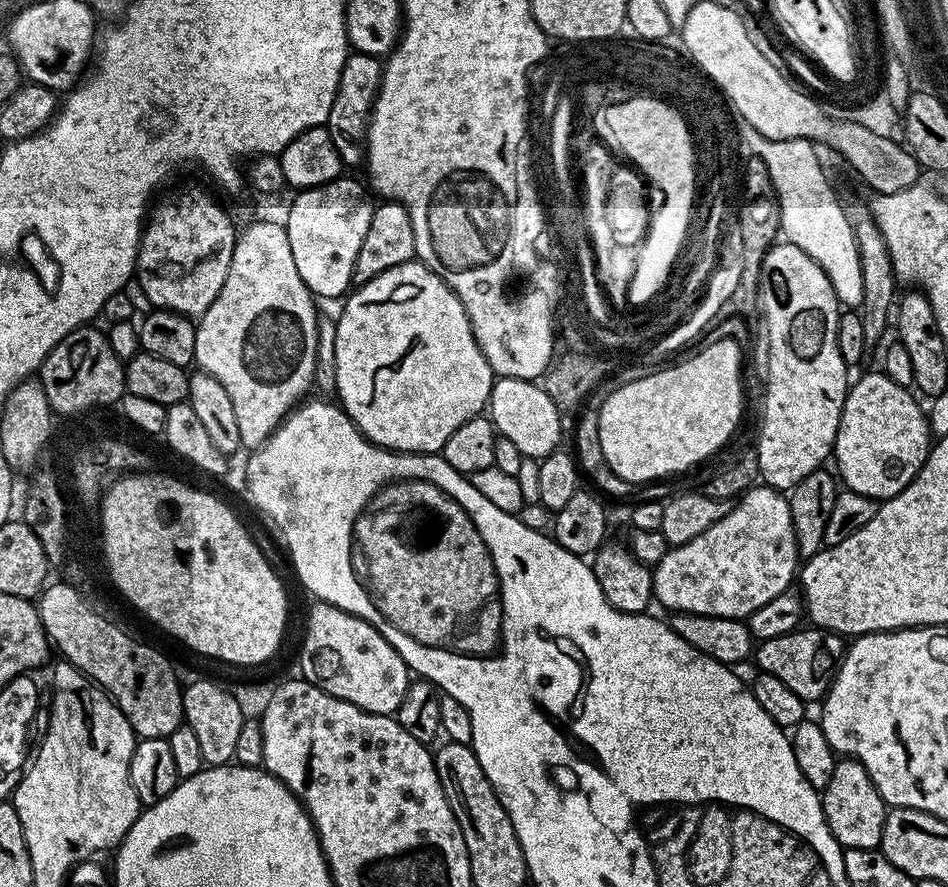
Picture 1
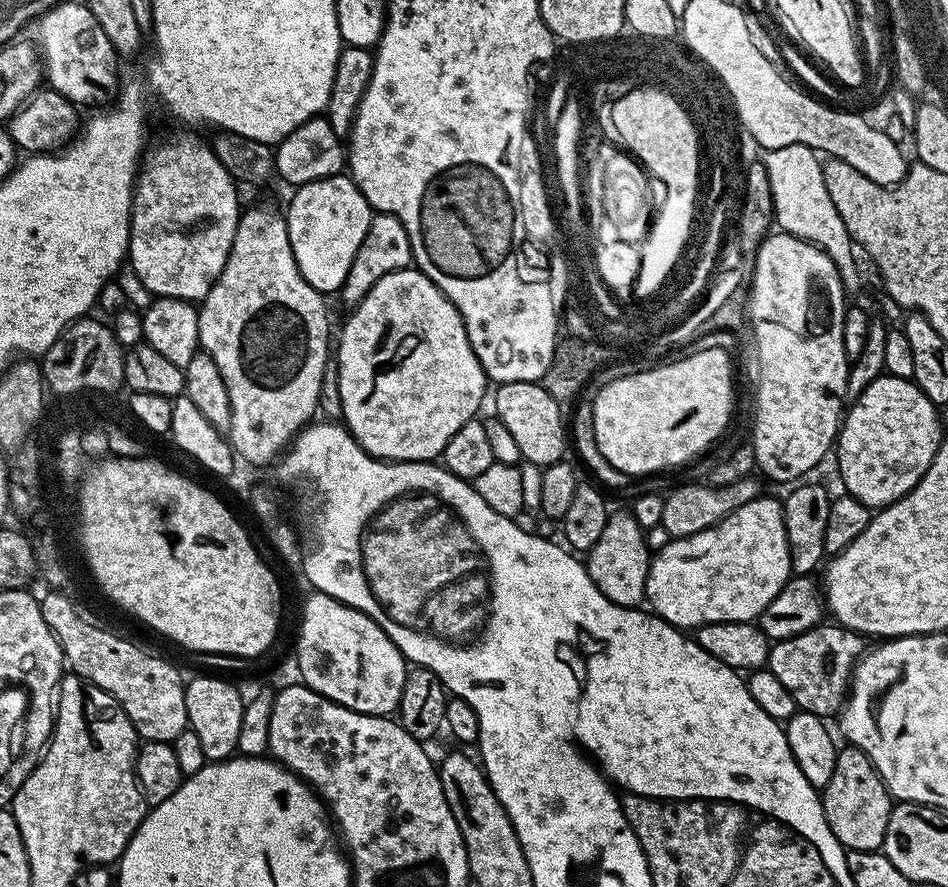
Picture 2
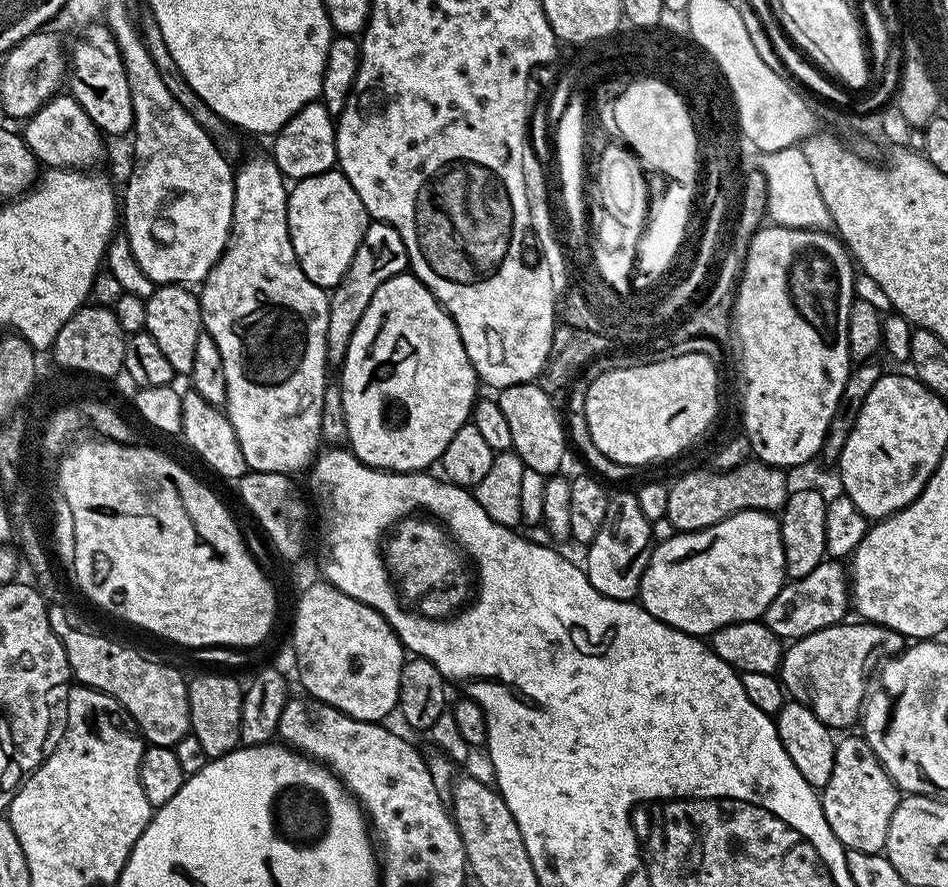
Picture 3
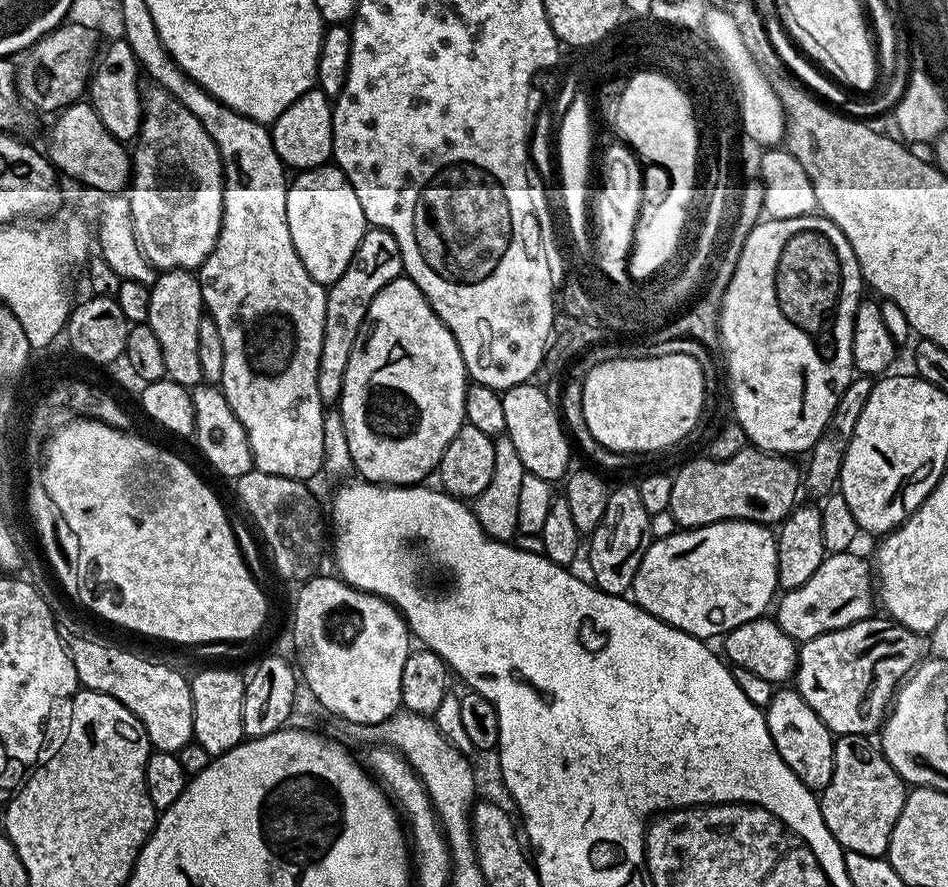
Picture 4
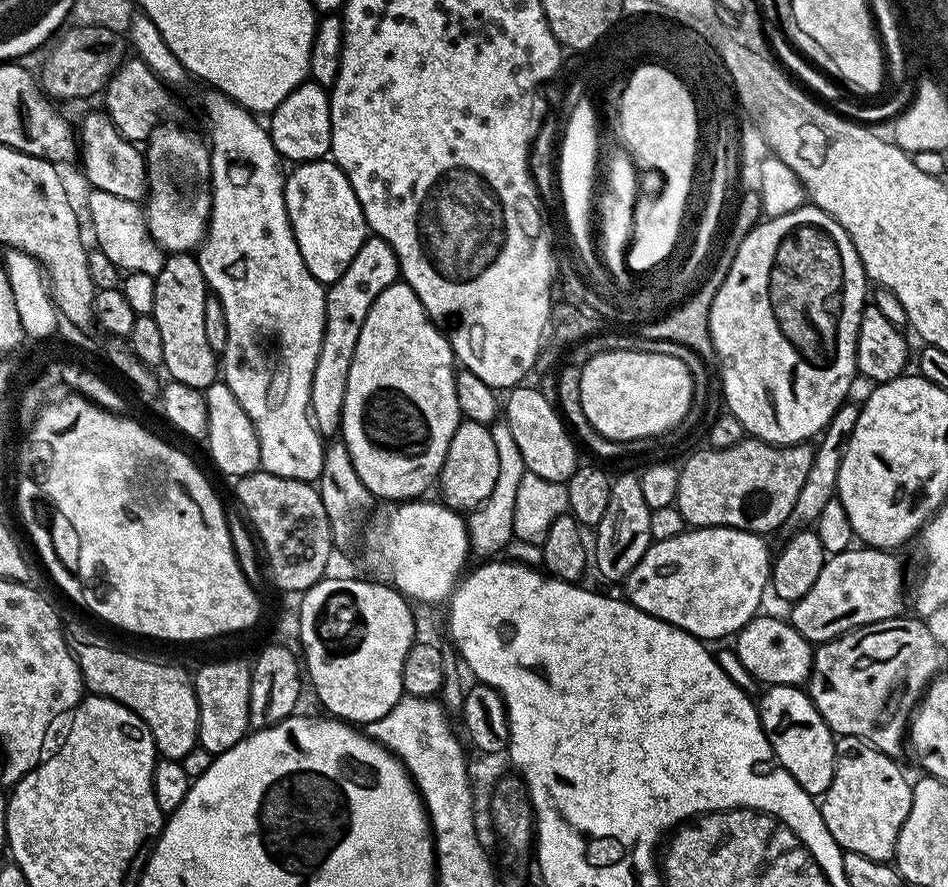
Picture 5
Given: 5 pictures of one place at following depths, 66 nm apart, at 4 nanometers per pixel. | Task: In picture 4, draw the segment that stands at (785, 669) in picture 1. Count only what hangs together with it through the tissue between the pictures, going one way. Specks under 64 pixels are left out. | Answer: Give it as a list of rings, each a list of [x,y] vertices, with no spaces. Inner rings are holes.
[[[891,618],[876,619],[859,620],[842,630],[818,634],[818,638],[810,638],[799,645],[796,654],[795,691],[799,692],[810,710],[814,710],[814,714],[818,714],[818,718],[822,718],[822,722],[836,736],[867,737],[872,734],[868,732],[875,733],[886,719],[886,709],[891,705],[901,679],[896,668],[911,670],[929,655],[929,645],[921,633],[902,628]]]

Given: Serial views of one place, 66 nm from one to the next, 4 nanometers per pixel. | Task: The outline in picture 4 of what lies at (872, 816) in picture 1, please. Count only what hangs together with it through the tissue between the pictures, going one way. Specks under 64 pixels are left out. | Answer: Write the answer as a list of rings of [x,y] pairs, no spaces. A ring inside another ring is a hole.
[[[836,736],[832,750],[832,777],[819,793],[820,813],[834,838],[845,852],[884,856],[890,834],[908,792],[902,779],[890,766],[883,751],[862,736]]]

